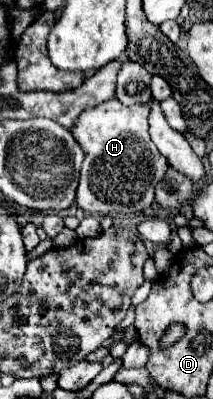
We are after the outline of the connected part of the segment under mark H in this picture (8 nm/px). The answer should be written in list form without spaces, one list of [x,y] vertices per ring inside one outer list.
[[[115,98],[87,108],[71,128],[77,144],[85,152],[77,206],[91,214],[133,214],[143,212],[153,202],[155,184],[169,168],[147,132],[147,104],[123,106]]]

